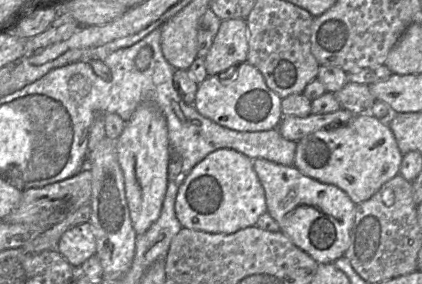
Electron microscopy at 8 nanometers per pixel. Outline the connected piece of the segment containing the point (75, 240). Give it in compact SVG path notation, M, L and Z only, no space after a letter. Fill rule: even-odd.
M82 223L65 231L58 252L75 268L79 268L96 253L96 236L90 223Z

